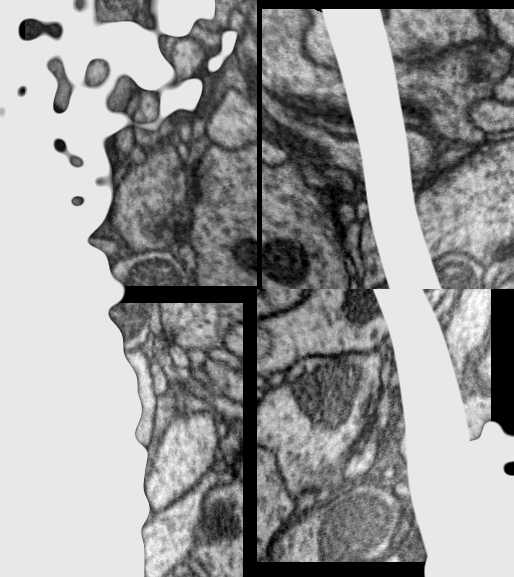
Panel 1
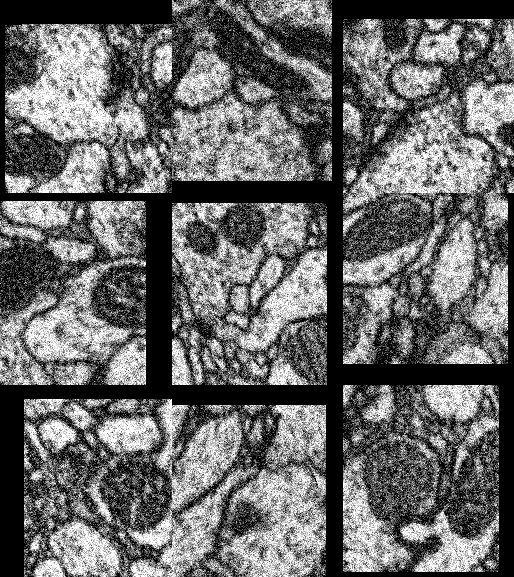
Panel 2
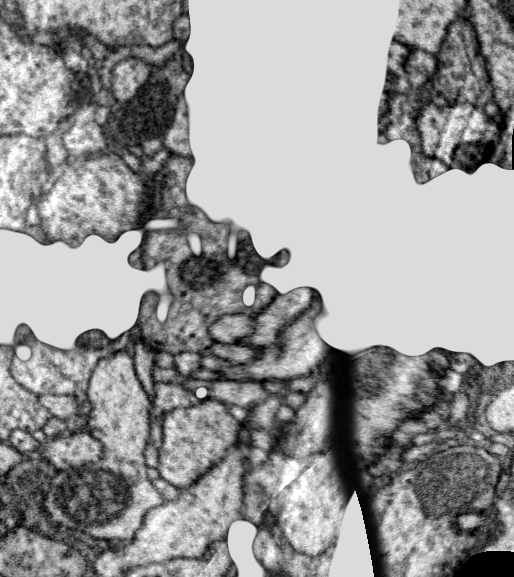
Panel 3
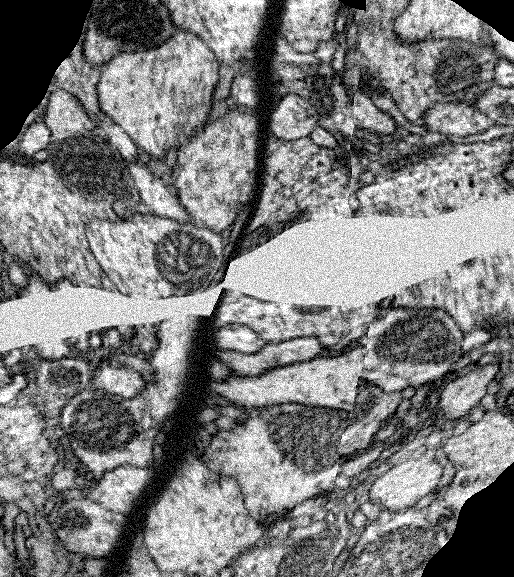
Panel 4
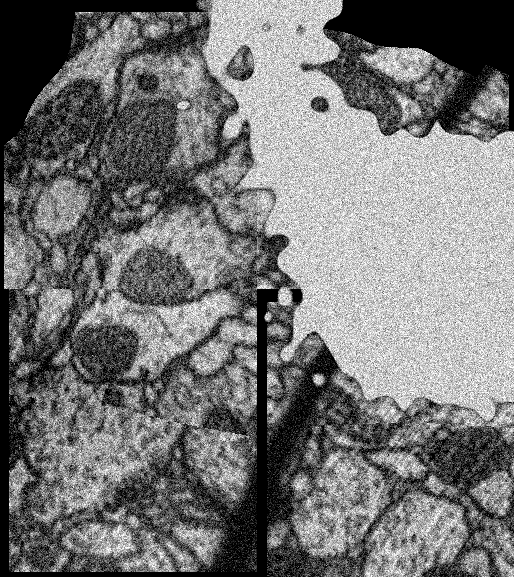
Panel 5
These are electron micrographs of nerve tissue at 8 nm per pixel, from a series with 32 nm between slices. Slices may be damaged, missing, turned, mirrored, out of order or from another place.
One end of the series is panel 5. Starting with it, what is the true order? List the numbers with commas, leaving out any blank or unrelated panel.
5, 4, 3, 2, 1

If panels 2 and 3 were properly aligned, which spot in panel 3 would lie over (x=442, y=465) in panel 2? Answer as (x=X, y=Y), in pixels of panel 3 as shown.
(x=502, y=466)

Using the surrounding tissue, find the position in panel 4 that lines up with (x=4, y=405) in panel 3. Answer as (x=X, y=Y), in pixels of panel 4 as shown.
(x=65, y=248)

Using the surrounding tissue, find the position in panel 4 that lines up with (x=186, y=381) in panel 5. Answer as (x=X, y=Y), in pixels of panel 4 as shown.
(x=328, y=339)

